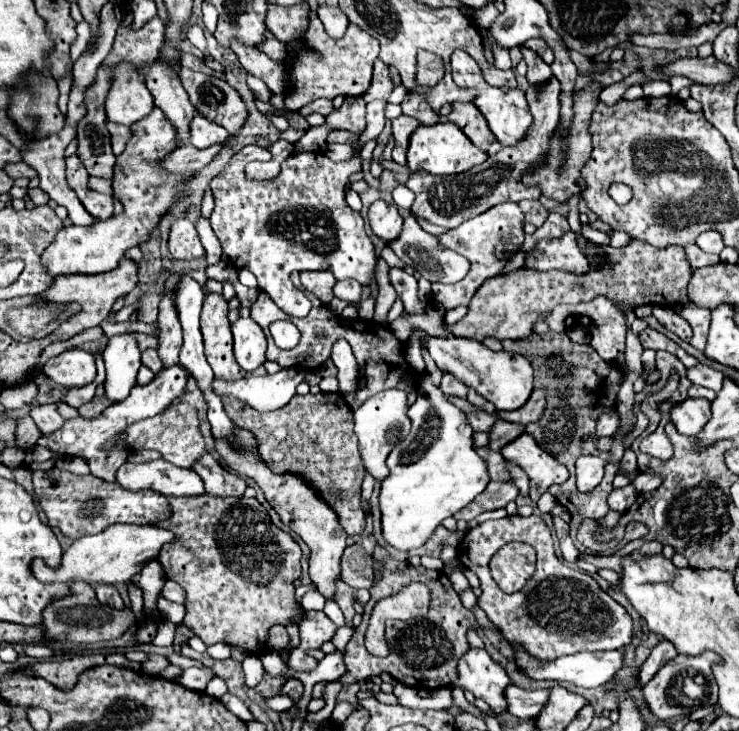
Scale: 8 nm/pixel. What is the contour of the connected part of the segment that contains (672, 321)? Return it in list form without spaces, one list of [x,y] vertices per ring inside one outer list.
[[[652,306],[652,314],[654,314],[654,318],[656,318],[666,330],[674,332],[680,340],[688,342],[688,340],[692,338],[692,328],[690,328],[690,324],[688,324],[682,316],[678,316],[670,306]]]

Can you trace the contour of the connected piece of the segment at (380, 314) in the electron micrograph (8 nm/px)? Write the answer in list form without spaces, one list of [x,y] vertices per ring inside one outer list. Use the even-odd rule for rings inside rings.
[[[378,258],[378,284],[380,284],[380,294],[376,298],[376,305],[374,309],[373,320],[378,322],[378,324],[388,324],[388,312],[396,300],[396,290],[392,288],[389,280],[389,266],[382,260]]]

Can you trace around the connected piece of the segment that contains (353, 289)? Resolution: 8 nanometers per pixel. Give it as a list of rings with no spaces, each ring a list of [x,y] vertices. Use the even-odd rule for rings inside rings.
[[[354,280],[336,282],[334,296],[340,300],[346,300],[346,302],[358,302],[362,296],[362,286],[358,286],[358,282],[354,282]]]

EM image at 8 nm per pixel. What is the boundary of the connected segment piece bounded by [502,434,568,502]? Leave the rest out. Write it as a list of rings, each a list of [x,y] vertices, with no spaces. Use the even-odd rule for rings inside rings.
[[[528,434],[516,438],[510,446],[502,448],[502,456],[520,466],[530,478],[530,498],[536,502],[552,484],[562,484],[568,480],[568,470],[564,464],[546,454]]]

